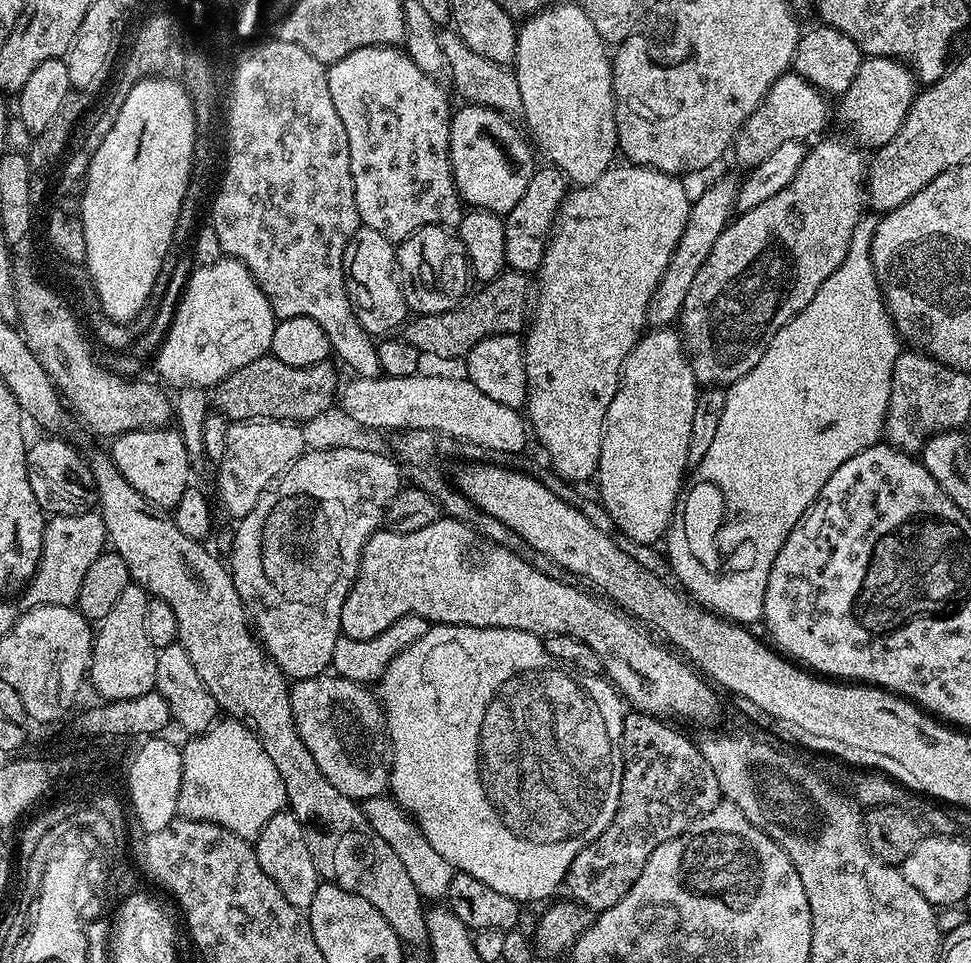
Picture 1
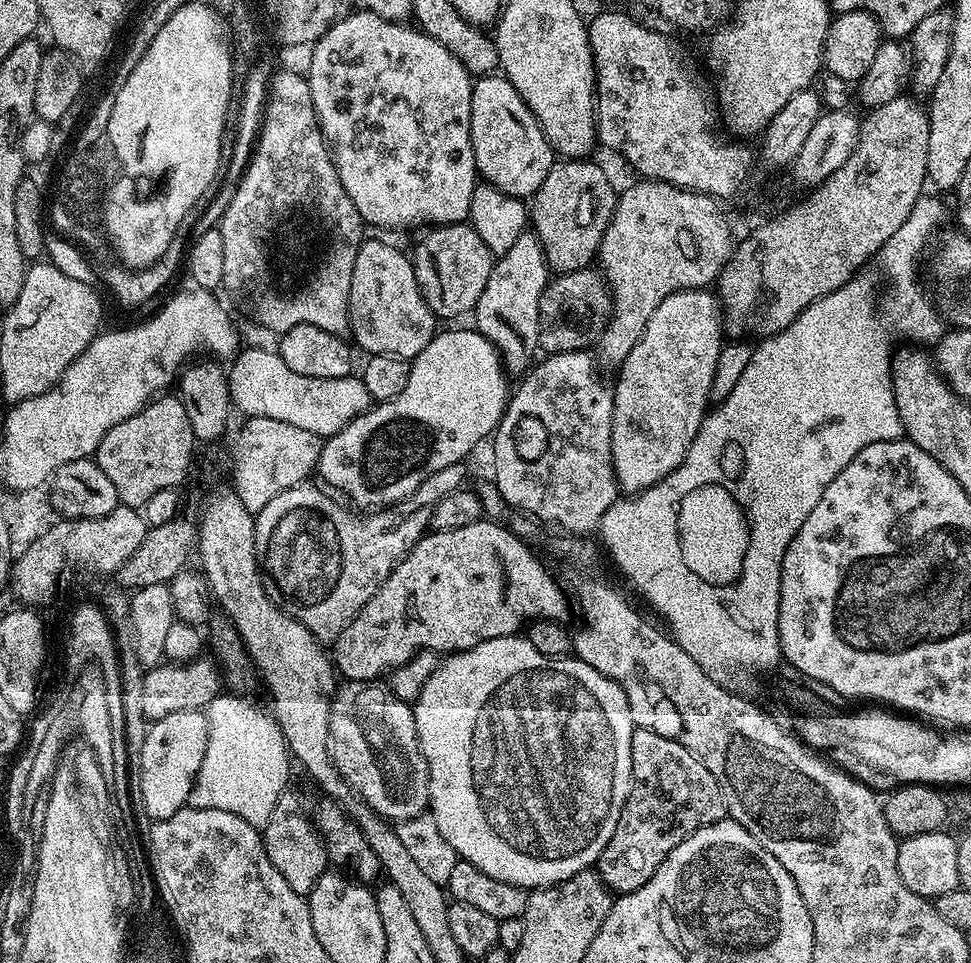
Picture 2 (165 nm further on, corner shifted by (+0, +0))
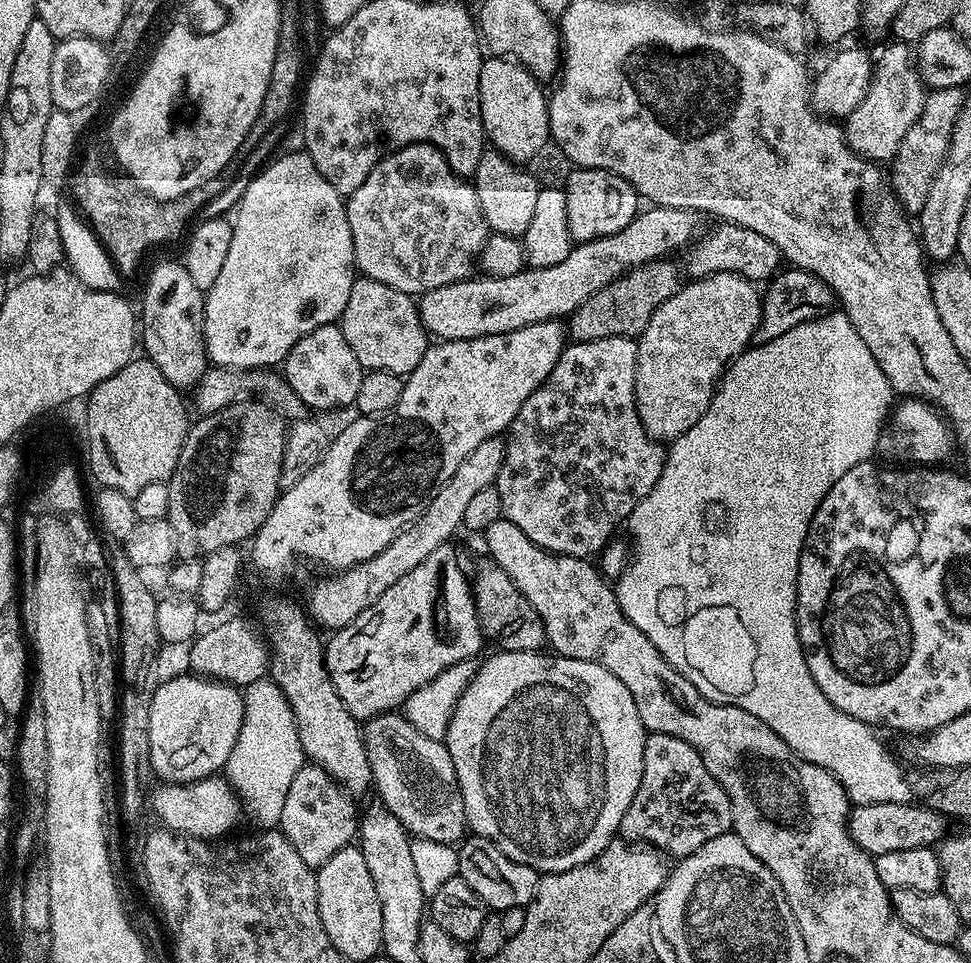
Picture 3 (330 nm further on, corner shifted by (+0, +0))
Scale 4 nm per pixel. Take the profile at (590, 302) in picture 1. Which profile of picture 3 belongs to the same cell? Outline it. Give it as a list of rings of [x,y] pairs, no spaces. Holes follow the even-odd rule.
[[[716,222],[712,229],[705,231],[683,253],[683,267],[689,277],[699,278],[713,276],[719,272],[729,272],[744,276],[753,282],[767,282],[781,271],[782,257],[778,246],[770,242],[770,238],[762,238],[762,234],[754,234],[754,230],[746,230],[746,226],[738,226],[727,222]]]

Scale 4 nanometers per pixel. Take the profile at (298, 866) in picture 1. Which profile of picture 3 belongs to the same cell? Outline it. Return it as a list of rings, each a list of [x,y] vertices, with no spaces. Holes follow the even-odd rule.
[[[308,762],[298,770],[298,774],[294,774],[294,782],[290,782],[290,791],[286,794],[286,803],[282,805],[282,818],[278,828],[288,839],[290,846],[294,846],[294,850],[298,850],[302,862],[306,862],[306,866],[318,870],[326,862],[330,862],[330,858],[334,858],[334,854],[338,854],[338,850],[349,847],[357,839],[358,808],[356,812],[355,804],[357,803],[353,797],[341,788],[337,780],[330,778],[330,774],[326,774],[326,770]]]

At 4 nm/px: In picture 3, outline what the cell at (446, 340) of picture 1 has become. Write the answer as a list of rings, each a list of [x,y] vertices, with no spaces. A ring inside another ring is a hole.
[[[675,259],[651,260],[642,266],[632,268],[629,272],[625,272],[614,282],[602,286],[602,290],[598,290],[598,294],[586,298],[586,302],[582,302],[582,306],[578,306],[578,310],[574,310],[571,316],[567,317],[567,335],[577,344],[594,342],[598,338],[618,338],[619,336],[638,338],[646,330],[650,318],[654,318],[654,310],[658,310],[658,306],[662,306],[662,302],[674,298],[674,294],[682,286],[682,279],[680,280],[680,272],[682,276],[681,265],[677,261],[676,265],[672,260]]]

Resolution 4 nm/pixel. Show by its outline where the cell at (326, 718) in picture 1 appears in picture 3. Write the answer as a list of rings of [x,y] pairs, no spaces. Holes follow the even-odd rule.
[[[396,710],[367,721],[362,731],[379,803],[388,808],[413,837],[449,846],[463,841],[468,819],[447,743],[426,738],[426,734],[414,730],[407,718]]]

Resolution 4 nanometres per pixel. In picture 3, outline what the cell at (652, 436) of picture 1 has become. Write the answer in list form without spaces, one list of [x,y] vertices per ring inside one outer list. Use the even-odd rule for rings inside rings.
[[[719,272],[688,283],[678,289],[674,298],[662,302],[662,306],[654,310],[654,318],[650,318],[646,330],[636,340],[638,366],[634,374],[634,394],[638,418],[644,429],[661,442],[677,440],[698,422],[698,418],[702,418],[702,414],[706,414],[716,385],[729,363],[752,344],[762,314],[761,289],[744,276]]]

